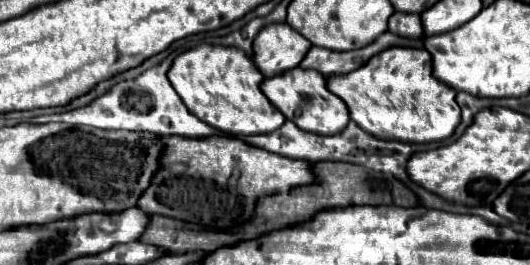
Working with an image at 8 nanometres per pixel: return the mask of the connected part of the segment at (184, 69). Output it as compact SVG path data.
M201 43L181 53L173 61L169 69L169 81L193 115L227 135L245 137L255 133L269 133L285 123L283 113L271 105L271 101L259 89L263 81L261 71L253 59L237 47Z

